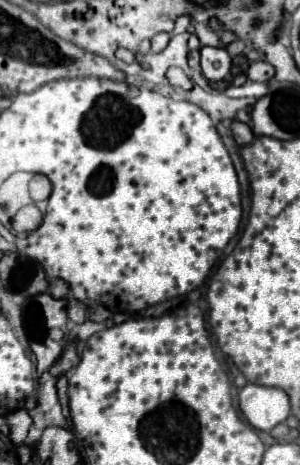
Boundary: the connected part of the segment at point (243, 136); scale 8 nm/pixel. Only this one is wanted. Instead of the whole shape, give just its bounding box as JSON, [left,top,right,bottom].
[230,121,254,147]

